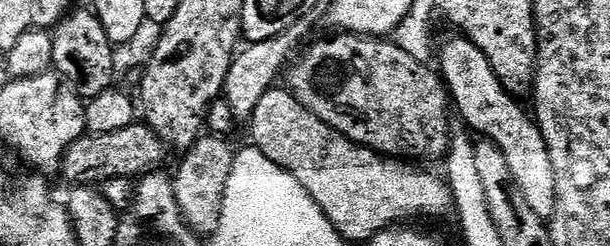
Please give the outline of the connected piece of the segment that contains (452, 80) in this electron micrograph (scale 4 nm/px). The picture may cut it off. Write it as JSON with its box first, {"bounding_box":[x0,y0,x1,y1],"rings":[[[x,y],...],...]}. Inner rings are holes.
{"bounding_box":[440,35,556,219],"rings":[[[465,35],[453,36],[442,45],[440,76],[452,98],[457,116],[459,113],[476,132],[482,133],[478,135],[494,141],[504,151],[508,167],[512,167],[514,182],[518,184],[518,190],[522,192],[524,199],[528,199],[528,207],[532,207],[536,215],[548,219],[556,211],[556,175],[552,171],[552,159],[548,155],[548,147],[544,143],[544,135],[538,129],[537,120],[529,112],[526,114],[518,102],[521,100],[502,86],[501,77],[495,73],[492,63],[488,63],[484,51],[480,51],[480,47],[476,47],[476,43],[472,43]]]}

